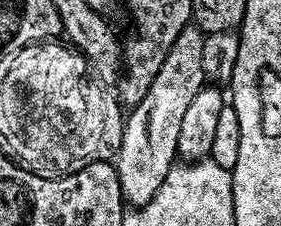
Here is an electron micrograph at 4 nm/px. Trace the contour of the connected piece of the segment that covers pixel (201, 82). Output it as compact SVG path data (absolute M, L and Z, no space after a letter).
M193 24L186 26L180 36L176 36L176 44L172 44L168 56L164 56L164 64L160 64L160 72L156 72L156 80L152 80L152 88L148 88L144 100L125 115L116 169L123 199L131 207L137 208L152 200L160 184L164 184L164 176L168 176L170 167L175 165L184 112L188 112L192 96L207 85L203 53L202 31Z

